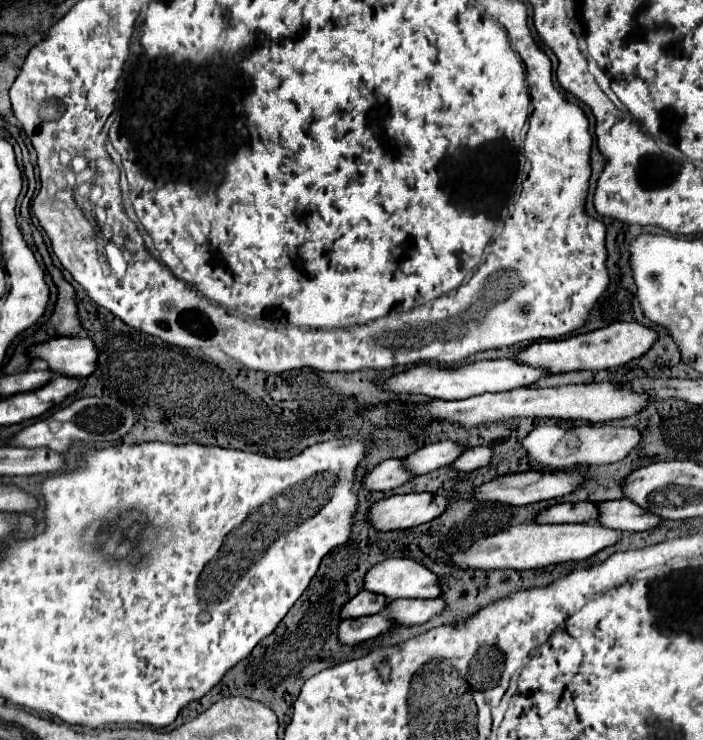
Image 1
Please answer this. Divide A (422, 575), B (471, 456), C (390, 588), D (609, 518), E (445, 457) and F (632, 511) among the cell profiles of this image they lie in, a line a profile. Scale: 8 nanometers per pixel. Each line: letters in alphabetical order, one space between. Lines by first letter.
A C
B
D F
E

